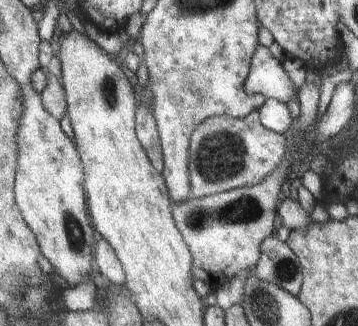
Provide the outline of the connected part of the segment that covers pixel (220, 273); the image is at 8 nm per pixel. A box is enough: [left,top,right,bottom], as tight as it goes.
[172,81,320,291]

